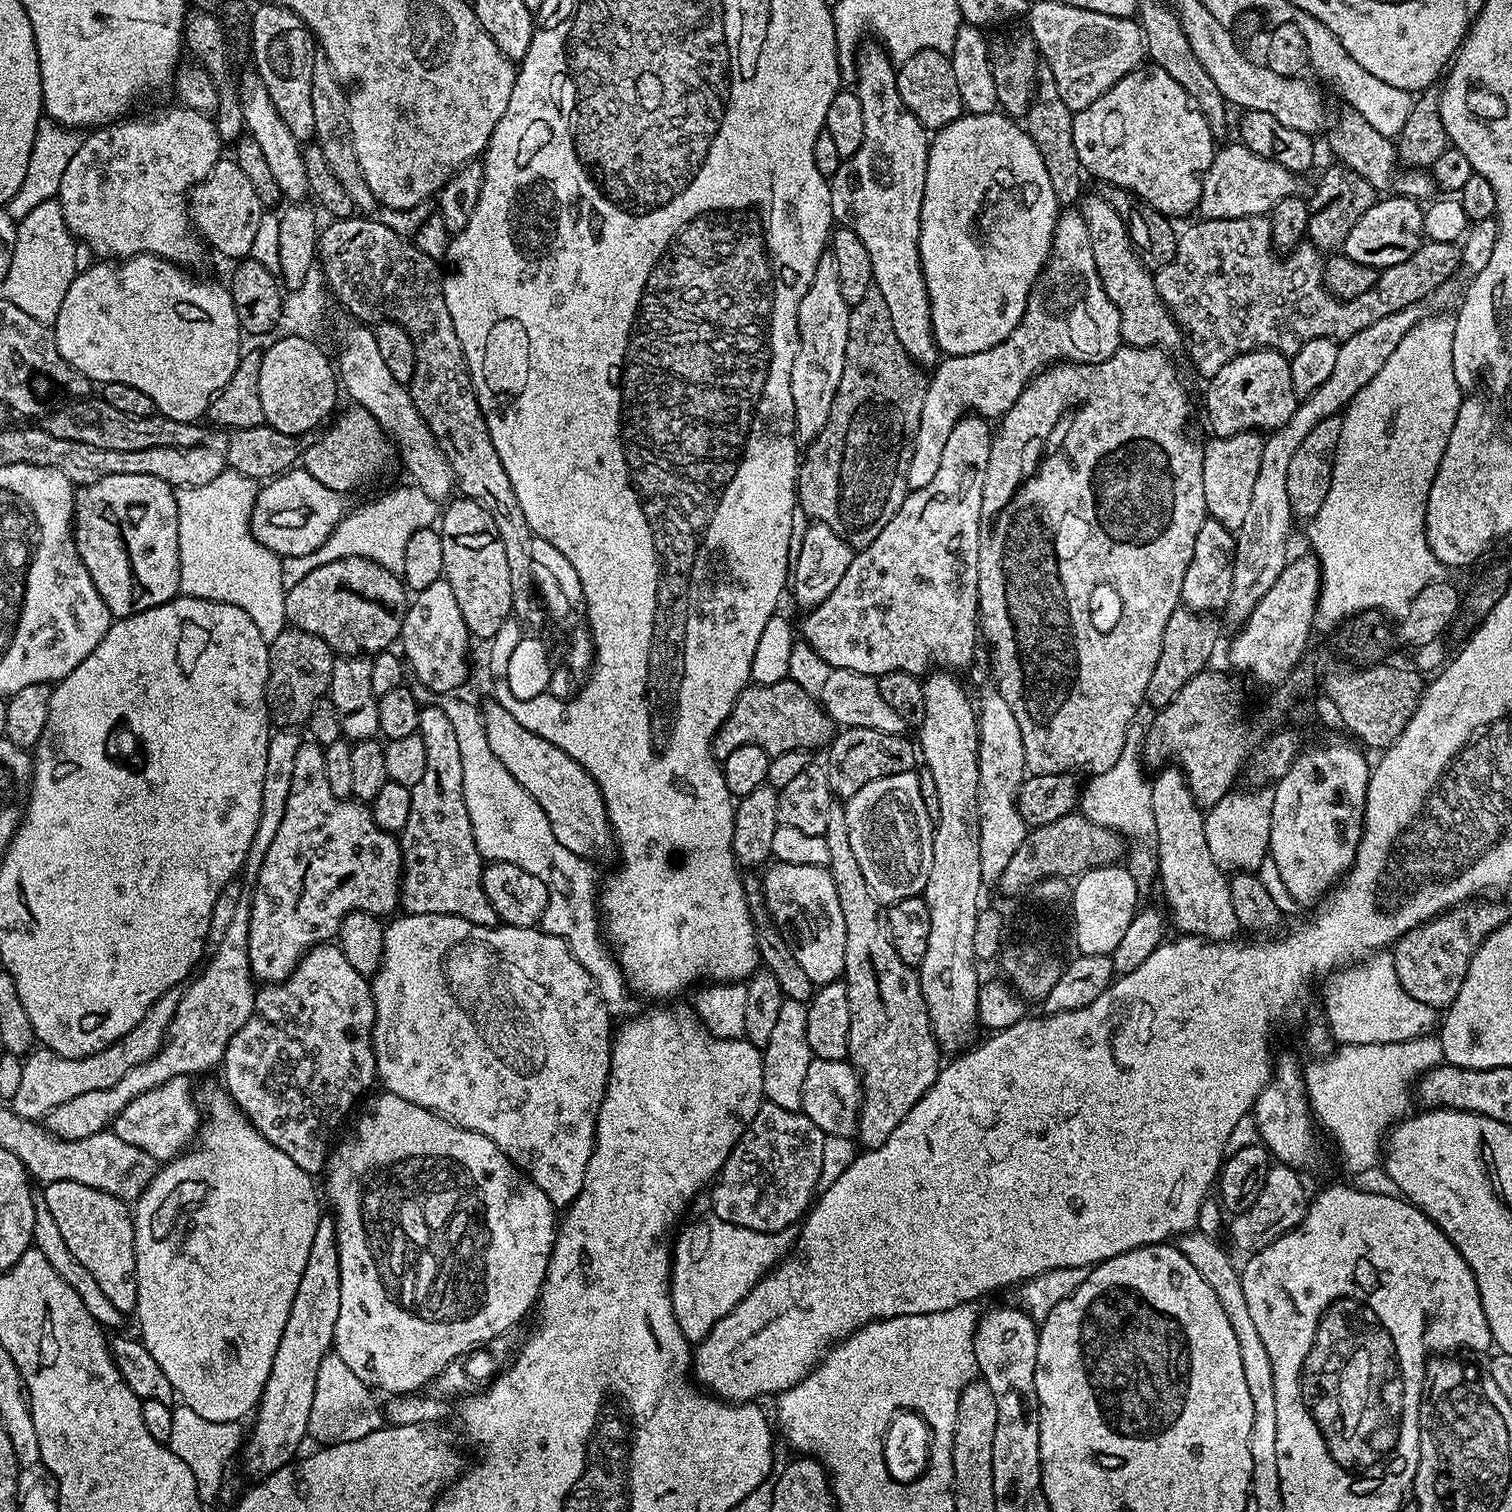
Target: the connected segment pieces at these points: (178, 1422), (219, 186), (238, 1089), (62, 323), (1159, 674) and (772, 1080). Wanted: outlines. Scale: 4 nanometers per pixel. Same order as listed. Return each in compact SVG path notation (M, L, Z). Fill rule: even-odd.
M183 1406L173 1407L172 1417L174 1418L174 1423L168 1447L171 1448L174 1454L178 1454L178 1458L182 1458L182 1462L186 1462L186 1466L190 1466L190 1474L194 1474L198 1498L201 1502L208 1502L208 1500L215 1498L216 1491L220 1488L220 1479L224 1476L224 1463L226 1463L235 1452L237 1455L238 1449L241 1447L241 1425L239 1423L231 1424L230 1422L206 1422L206 1418L198 1418L198 1414L194 1414L194 1410Z
M221 158L202 178L202 182L192 185L190 193L190 215L194 227L206 241L207 247L224 256L229 256L232 262L239 262L250 257L254 238L257 237L259 220L266 214L266 209L260 203L254 186L247 180L246 174L235 159Z
M335 943L315 944L298 961L296 969L285 980L281 980L278 984L264 984L257 991L251 1018L246 1022L246 1026L242 1026L242 1030L238 1030L238 1034L234 1034L234 1038L230 1038L230 1046L226 1046L226 1054L222 1061L222 1069L224 1068L224 1081L222 1081L222 1084L228 1095L231 1096L232 1103L247 1116L248 1121L255 1126L268 1142L278 1146L278 1150L282 1150L282 1154L286 1154L297 1166L302 1166L302 1170L306 1170L309 1174L323 1173L330 1151L328 1139L335 1134L336 1127L347 1118L348 1111L352 1107L354 1107L353 1109L357 1107L356 1099L372 1083L374 1085L377 1083L376 1055L372 1049L371 1033L375 1017L374 998L366 977L358 974L358 970L354 970L354 966L350 966L350 962L346 962L346 954L342 954L342 950Z
M150 254L130 256L119 267L112 262L96 262L93 268L88 268L85 272L84 269L77 271L76 277L70 282L70 290L66 290L66 298L62 298L62 310L58 310L56 315L54 331L56 345L62 358L66 358L66 362L70 362L70 366L74 366L74 370L83 374L85 381L124 380L126 386L134 386L134 390L142 390L142 394L147 394L150 402L156 404L156 412L159 415L187 424L199 421L201 419L199 416L203 417L207 413L208 407L212 404L212 397L222 390L222 386L226 386L226 382L230 382L230 374L234 374L242 355L239 340L241 337L238 335L236 311L231 291L225 285L223 288L222 285L215 284L212 280L199 280L196 274L181 268L179 264L172 264L161 256L151 256Z
M1183 606L1170 614L1170 622L1166 622L1166 631L1162 633L1162 650L1158 654L1158 666L1154 666L1154 674L1150 674L1150 686L1146 686L1144 699L1152 710L1165 708L1198 673L1209 667L1208 659L1216 652L1216 643L1220 640L1221 621L1207 612L1195 612Z
M784 1000L770 1039L761 1051L763 1058L762 1086L765 1099L776 1106L797 1112L801 1106L801 1090L807 1067L814 1059L806 1042L807 1005L797 1000Z

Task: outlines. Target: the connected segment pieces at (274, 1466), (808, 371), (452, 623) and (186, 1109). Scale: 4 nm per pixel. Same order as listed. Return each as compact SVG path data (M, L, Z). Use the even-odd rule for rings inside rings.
M324 1214L318 1222L318 1230L314 1230L310 1258L306 1258L302 1282L298 1282L298 1294L294 1294L290 1318L286 1318L286 1330L282 1330L282 1342L278 1342L274 1366L270 1366L270 1378L266 1378L264 1392L254 1412L256 1425L249 1436L247 1433L242 1444L244 1468L250 1475L256 1476L252 1478L268 1476L297 1459L301 1451L300 1443L308 1436L318 1366L334 1344L338 1306L342 1306L342 1278L336 1245L336 1222L331 1215Z
M825 254L818 262L818 270L814 274L814 282L810 282L810 290L802 298L798 306L798 354L794 354L794 366L790 370L790 394L794 394L794 422L796 423L796 439L801 445L811 444L820 433L822 426L830 418L830 406L834 402L834 394L838 390L838 382L842 382L842 366L846 358L846 338L848 337L848 314L850 305L842 298L842 290L838 287L838 266L831 254Z
M440 579L438 582L434 582L431 586L426 586L426 590L415 593L411 597L408 609L406 610L406 618L402 622L402 630L400 631L400 639L398 641L399 647L404 647L402 651L403 659L406 661L407 667L416 675L416 684L422 688L428 688L434 694L440 694L440 692L448 692L444 694L452 694L455 688L460 688L464 684L464 679L468 676L468 640L470 641L470 633L466 622L462 618L462 610L458 610L458 598L454 598L454 590L450 590L450 582L446 582L444 579Z
M187 1076L170 1078L170 1082L162 1082L162 1086L154 1086L154 1090L146 1090L146 1094L138 1094L134 1102L126 1105L115 1120L111 1131L116 1133L122 1142L130 1142L130 1146L138 1146L138 1150L146 1150L158 1162L167 1162L179 1156L197 1139L202 1123L202 1112L198 1100L192 1097L193 1081Z

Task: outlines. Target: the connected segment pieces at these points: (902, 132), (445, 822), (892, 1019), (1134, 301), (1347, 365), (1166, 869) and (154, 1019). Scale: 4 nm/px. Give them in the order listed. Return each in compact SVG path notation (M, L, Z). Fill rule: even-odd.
M861 43L854 53L854 91L858 102L862 102L866 134L862 146L831 176L828 197L833 203L833 221L854 230L870 253L872 282L882 298L886 298L894 334L898 334L910 358L928 370L942 356L932 333L930 302L918 250L930 132L902 102L896 81L897 65L889 58L884 45L868 43Z
M428 702L420 709L417 733L426 746L426 766L422 769L422 778L412 787L410 814L406 817L406 826L400 833L400 857L403 870L400 872L399 907L407 915L446 914L466 918L478 926L497 927L498 921L486 890L482 890L482 874L485 861L474 842L474 830L470 826L470 814L466 814L466 802L462 794L462 753L458 750L458 738L446 710L436 702Z
M844 804L830 806L830 818L823 834L830 849L827 870L838 890L838 906L846 918L846 962L842 977L850 998L850 1038L848 1060L860 1074L860 1117L855 1135L865 1149L876 1148L910 1114L910 1110L930 1090L942 1067L942 1049L932 1032L928 1007L922 998L917 969L898 958L890 942L888 918L854 858L850 830L846 827Z
M1099 194L1081 195L1078 211L1086 222L1090 234L1090 250L1094 250L1094 266L1098 266L1098 278L1114 302L1120 315L1120 339L1130 348L1172 348L1181 347L1182 333L1172 313L1162 302L1156 289L1153 273L1149 271L1140 253L1132 246L1132 239L1126 230L1126 222Z
M1411 304L1394 314L1386 314L1386 318L1378 318L1378 322L1366 326L1366 330L1358 330L1358 334L1339 341L1338 358L1330 378L1326 378L1326 382L1322 382L1322 386L1318 386L1314 394L1297 403L1294 414L1290 414L1290 422L1286 422L1281 428L1271 429L1264 436L1262 463L1258 466L1258 478L1251 491L1250 506L1241 528L1234 532L1234 590L1230 590L1230 602L1222 613L1225 621L1228 619L1235 626L1243 625L1250 618L1254 606L1258 606L1262 594L1266 594L1266 590L1274 586L1278 574L1282 574L1282 570L1288 565L1288 535L1292 532L1294 517L1290 510L1290 494L1286 494L1286 477L1299 444L1310 435L1314 426L1318 426L1318 422L1343 413L1354 394L1358 394L1358 390L1362 390L1362 386L1366 386L1366 382L1370 382L1370 378L1374 378L1374 374L1382 370L1382 365L1390 359L1390 354L1394 354L1398 342L1406 338L1406 334L1418 321L1425 319L1426 312L1422 309L1420 304Z
M1164 766L1157 772L1160 773L1151 777L1150 783L1157 824L1158 888L1164 891L1167 915L1171 923L1172 920L1176 923L1175 931L1180 934L1213 940L1235 937L1241 931L1238 914L1234 914L1234 902L1230 902L1229 877L1214 862L1206 844L1205 813L1193 798L1188 779L1179 767Z
M173 990L146 1010L142 1022L134 1026L120 1040L115 1040L106 1050L98 1050L98 1054L90 1054L86 1058L62 1058L62 1054L54 1054L48 1048L37 1046L23 1057L22 1079L18 1091L10 1097L10 1107L22 1118L27 1120L43 1121L50 1110L70 1102L70 1098L78 1098L78 1094L90 1094L90 1090L106 1090L112 1088L114 1082L119 1082L134 1066L142 1066L166 1042L168 1027L176 1016L176 1007L181 993Z

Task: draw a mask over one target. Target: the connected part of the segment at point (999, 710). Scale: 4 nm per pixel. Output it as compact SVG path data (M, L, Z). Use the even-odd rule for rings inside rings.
M988 686L980 692L978 700L978 727L980 749L978 750L978 814L980 815L980 837L978 838L978 862L982 866L984 884L995 885L1014 850L1030 831L1017 808L1019 788L1026 777L1022 730L1006 706L1006 700L995 686Z

